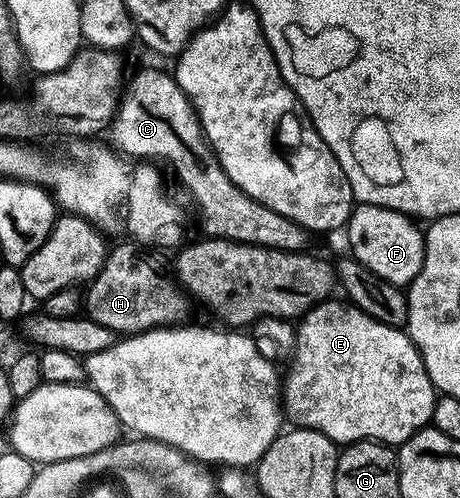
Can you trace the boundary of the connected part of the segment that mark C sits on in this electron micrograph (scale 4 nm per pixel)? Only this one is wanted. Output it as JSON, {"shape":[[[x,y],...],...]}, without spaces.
{"shape":[[[162,70],[140,71],[134,87],[131,90],[129,87],[124,101],[118,107],[118,113],[112,119],[113,126],[113,145],[123,155],[134,160],[163,158],[170,162],[179,180],[190,189],[202,213],[202,226],[209,237],[226,238],[229,242],[243,242],[293,254],[309,247],[306,245],[312,238],[311,231],[296,224],[296,220],[288,220],[280,216],[280,212],[272,212],[272,208],[252,200],[243,190],[236,188],[232,180],[228,180],[210,143],[202,135],[202,126],[198,123],[194,105],[186,99],[186,93],[179,88],[173,73],[166,71],[165,74]]]}

